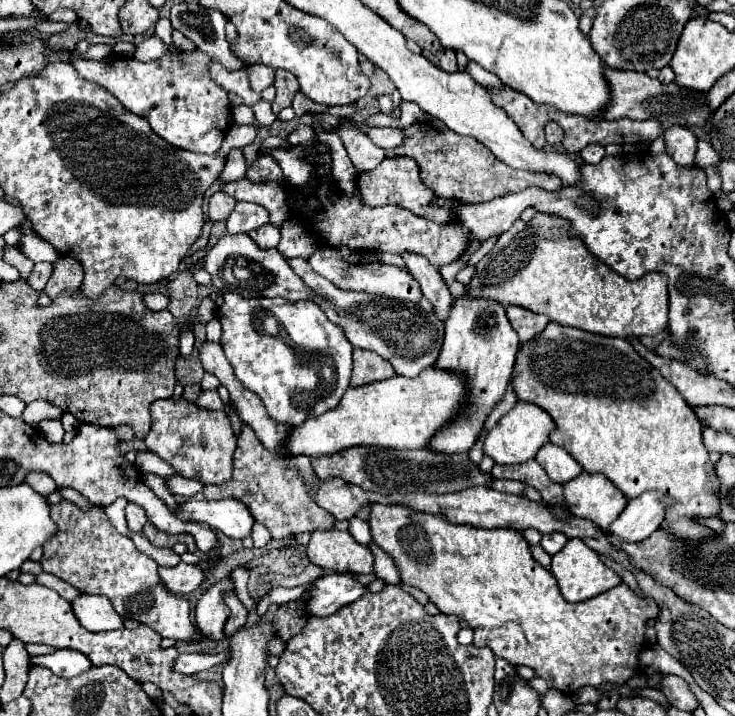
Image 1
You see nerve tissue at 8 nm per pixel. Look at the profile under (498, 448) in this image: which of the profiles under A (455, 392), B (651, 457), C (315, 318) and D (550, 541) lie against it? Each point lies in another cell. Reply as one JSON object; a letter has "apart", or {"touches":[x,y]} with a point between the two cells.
{"A":"apart","B":{"touches":[545,411]},"C":"apart","D":"apart"}

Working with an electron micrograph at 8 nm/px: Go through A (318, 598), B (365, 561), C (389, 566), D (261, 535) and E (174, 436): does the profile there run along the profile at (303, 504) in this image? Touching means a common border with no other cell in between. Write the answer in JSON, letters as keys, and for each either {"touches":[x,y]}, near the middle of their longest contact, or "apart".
{"A":"apart","B":{"touches":[320,530]},"C":"apart","D":{"touches":[265,527]},"E":{"touches":[232,467]}}

